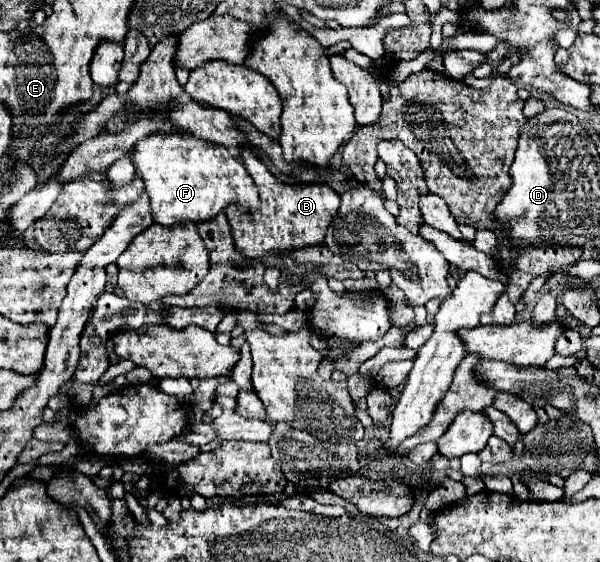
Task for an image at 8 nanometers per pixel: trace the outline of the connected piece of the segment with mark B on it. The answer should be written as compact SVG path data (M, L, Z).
M244 153L242 163L260 191L262 207L256 213L244 215L240 215L240 211L234 205L226 209L234 247L246 259L262 259L266 255L278 255L282 251L294 251L308 245L322 245L326 229L338 213L340 195L328 185L320 183L284 185L282 181L276 181L276 177L272 177L272 173L268 173L268 169L264 169L264 165L260 165L260 161L256 161L256 157L252 157L250 153Z

